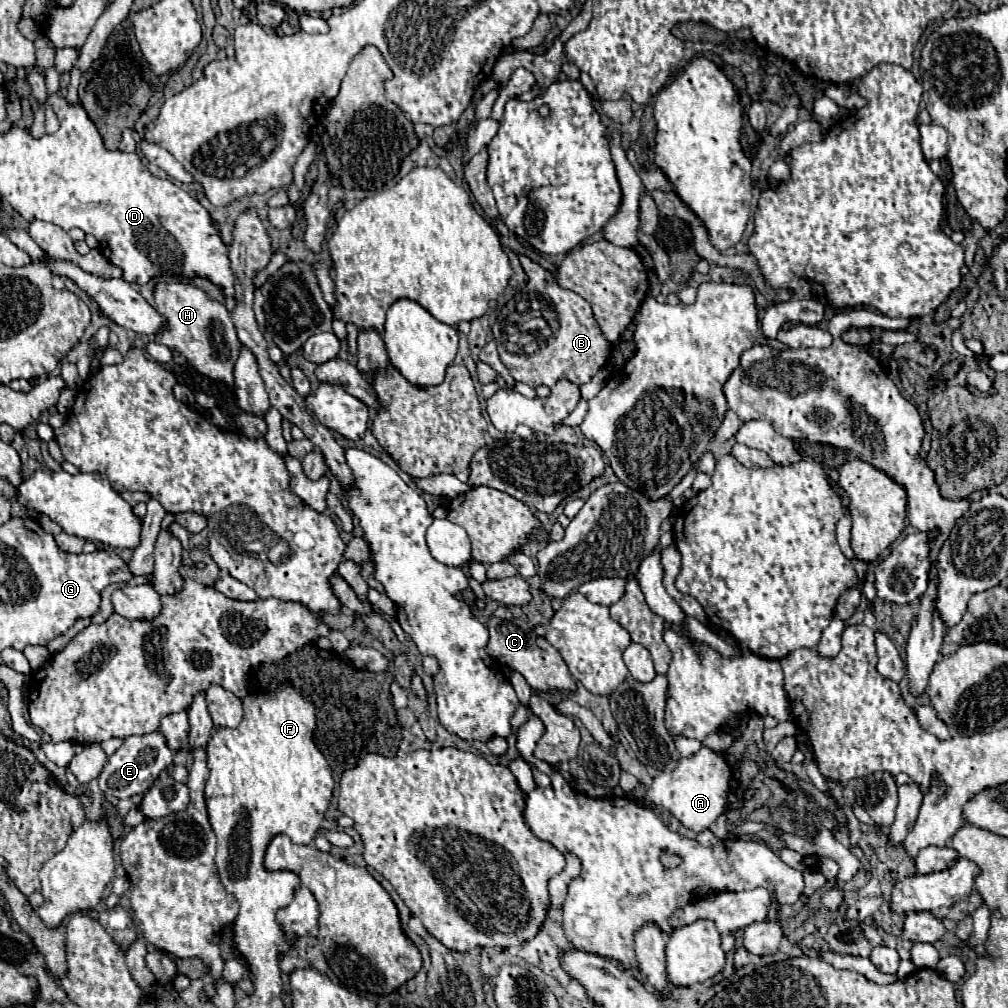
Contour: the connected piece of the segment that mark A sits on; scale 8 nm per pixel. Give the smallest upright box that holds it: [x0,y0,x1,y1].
[645,747,731,833]

